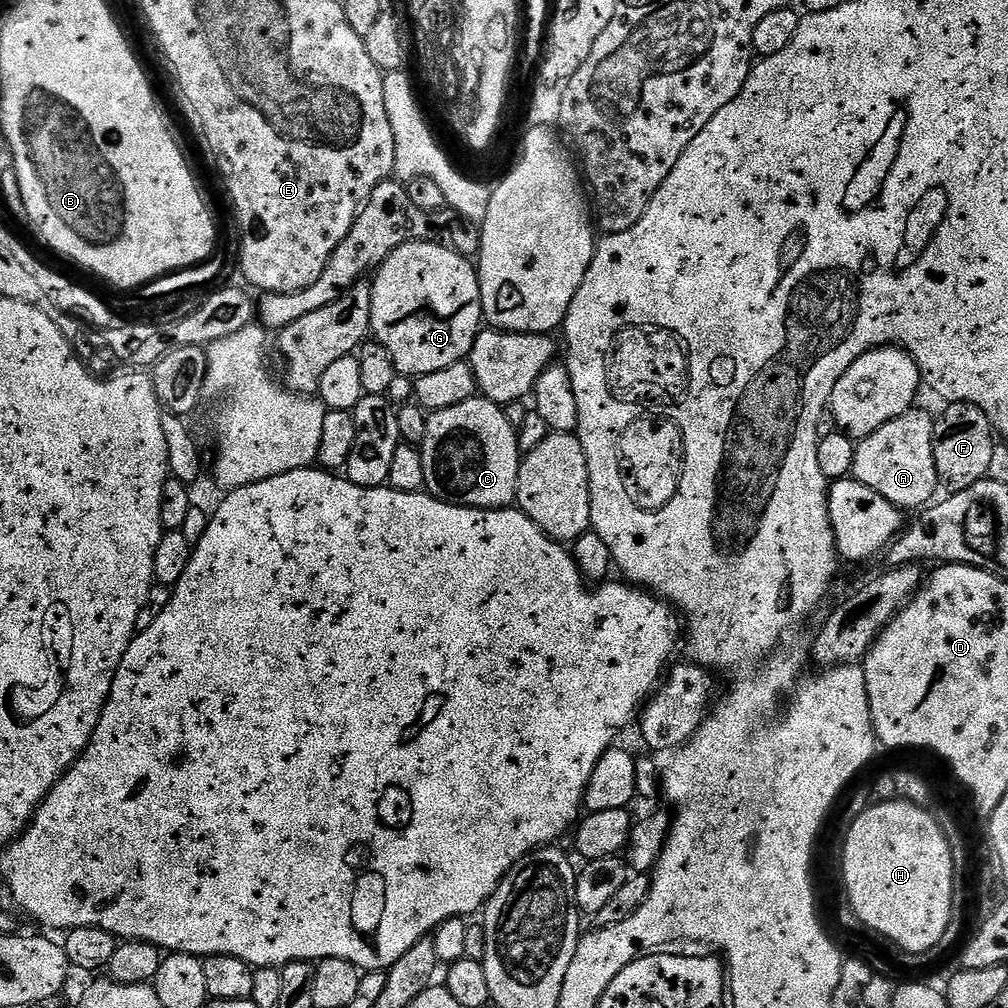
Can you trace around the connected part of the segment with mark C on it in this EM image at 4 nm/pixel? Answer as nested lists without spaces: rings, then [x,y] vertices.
[[[477,394],[471,400],[458,402],[458,406],[450,406],[450,410],[431,413],[427,419],[425,438],[419,445],[419,450],[422,454],[422,470],[426,470],[424,487],[429,496],[467,508],[507,508],[516,504],[522,453],[516,437],[518,430],[506,420],[501,405]]]

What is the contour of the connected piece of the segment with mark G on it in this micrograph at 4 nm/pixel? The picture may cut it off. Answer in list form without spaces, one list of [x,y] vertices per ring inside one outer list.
[[[415,240],[398,246],[382,266],[375,269],[372,285],[370,318],[371,335],[375,343],[390,350],[397,373],[409,378],[422,374],[434,374],[454,362],[467,360],[472,353],[476,336],[485,323],[483,304],[480,301],[480,284],[477,265],[471,259],[434,240]]]

